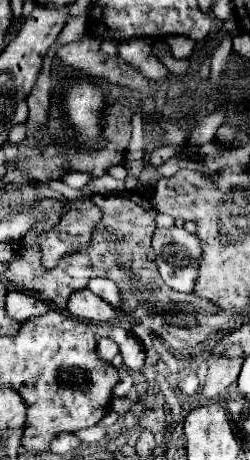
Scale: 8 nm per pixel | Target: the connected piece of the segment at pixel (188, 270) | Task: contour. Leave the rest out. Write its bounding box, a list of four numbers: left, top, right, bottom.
[153,228,201,292]

